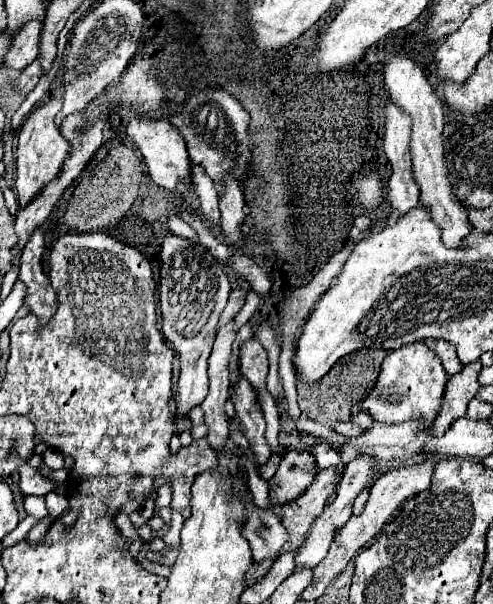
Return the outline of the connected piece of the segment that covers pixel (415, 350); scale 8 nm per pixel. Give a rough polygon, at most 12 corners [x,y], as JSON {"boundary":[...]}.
{"boundary":[[425,343],[391,351],[361,411],[433,425],[447,383]]}

